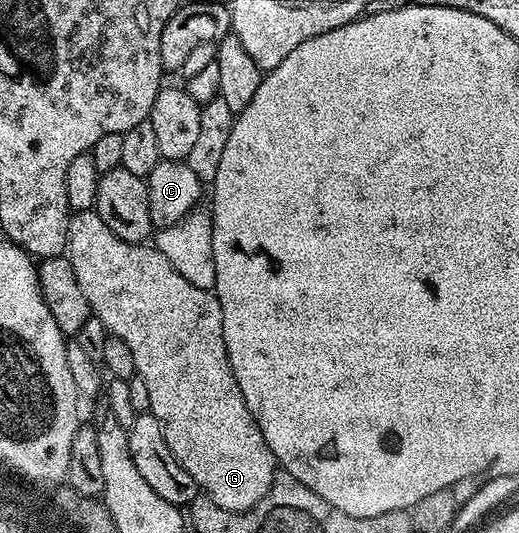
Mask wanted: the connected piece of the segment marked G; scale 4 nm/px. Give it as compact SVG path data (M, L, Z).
M93 210L76 212L71 215L65 255L72 262L72 271L76 273L76 282L80 282L80 290L84 290L84 298L88 298L88 306L92 315L100 318L100 322L104 322L109 335L120 338L120 342L124 342L124 346L128 346L128 350L132 350L135 373L140 378L144 378L144 387L148 389L149 415L154 416L160 422L160 426L164 430L164 442L168 442L168 450L172 450L176 462L180 466L184 466L184 470L188 470L194 483L205 495L209 496L211 502L216 506L229 512L247 512L248 509L254 508L256 502L260 502L260 498L264 498L264 494L268 494L268 490L272 486L276 475L276 461L272 450L268 450L268 442L264 442L264 434L260 434L260 430L244 402L244 394L240 394L236 374L232 374L232 366L228 362L228 350L224 346L224 318L217 296L209 288L192 286L192 282L188 282L188 278L184 278L184 274L180 274L176 270L176 266L172 266L172 262L168 262L168 258L164 258L164 254L160 254L158 247L151 246L146 242L133 244L124 242L124 238L116 238L116 234L112 234L112 230L108 230L108 226L104 226L98 213Z

